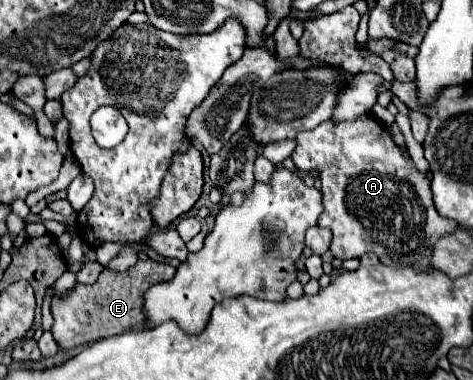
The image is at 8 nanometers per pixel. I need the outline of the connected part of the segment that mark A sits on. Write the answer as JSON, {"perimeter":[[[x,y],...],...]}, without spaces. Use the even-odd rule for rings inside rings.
{"perimeter":[[[371,115],[359,117],[353,123],[331,125],[323,121],[311,131],[303,131],[297,137],[297,147],[291,155],[293,163],[301,171],[319,169],[321,193],[323,193],[323,213],[319,217],[319,227],[329,227],[333,231],[331,253],[345,261],[351,257],[361,257],[365,253],[375,253],[383,265],[391,267],[411,267],[415,271],[431,271],[431,253],[437,243],[437,235],[445,237],[457,229],[457,223],[441,217],[435,211],[429,179],[419,173],[411,159],[393,143],[389,131],[377,123]]]}

